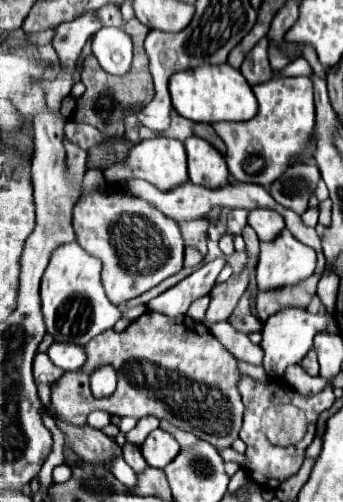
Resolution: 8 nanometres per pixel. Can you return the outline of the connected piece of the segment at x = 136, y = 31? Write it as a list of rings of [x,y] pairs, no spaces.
[[[131,19],[131,21],[125,23],[125,31],[133,37],[133,45],[135,45],[135,59],[133,59],[131,71],[123,77],[113,77],[99,67],[99,63],[93,55],[87,57],[85,65],[83,65],[83,71],[81,71],[81,81],[85,83],[87,91],[79,97],[83,101],[79,101],[79,105],[73,113],[75,123],[81,123],[81,121],[89,123],[89,125],[97,127],[107,137],[121,137],[123,135],[123,117],[133,107],[135,107],[135,111],[143,109],[155,95],[153,83],[151,83],[151,73],[147,71],[147,55],[143,51],[143,41],[149,33],[149,27],[139,23],[139,19]]]

